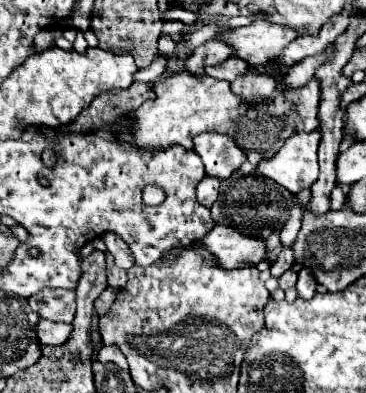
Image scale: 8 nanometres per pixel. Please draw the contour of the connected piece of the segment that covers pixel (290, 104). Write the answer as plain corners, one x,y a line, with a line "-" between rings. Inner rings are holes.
186,71
156,81
152,85
156,97
146,101
142,107
130,113
132,125
130,129
122,129
114,133
118,143
134,145
136,149
158,153
172,145
182,145
192,149
192,137
208,131
208,133
222,133
236,139
236,143
244,151
274,151
286,141
286,137
298,131
314,131
318,129
318,101
320,101
320,83
312,79
308,85
300,89
288,89
278,93
272,101
262,105
248,107
244,105
232,91
228,81
218,81
214,77
196,79

